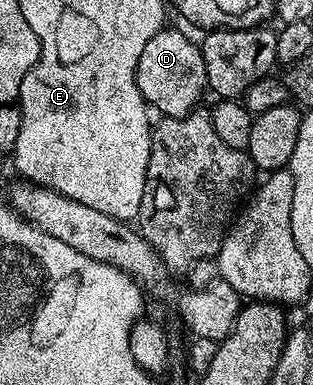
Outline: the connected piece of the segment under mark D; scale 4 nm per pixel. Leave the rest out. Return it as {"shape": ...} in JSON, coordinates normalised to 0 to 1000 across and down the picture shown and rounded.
{"shape":[[[518,75],[470,106],[457,148],[438,171],[444,242],[466,270],[495,275],[508,291],[543,309],[569,309],[607,296],[617,278],[661,236],[661,179],[649,169],[649,138],[626,109],[613,112],[578,81]]]}

